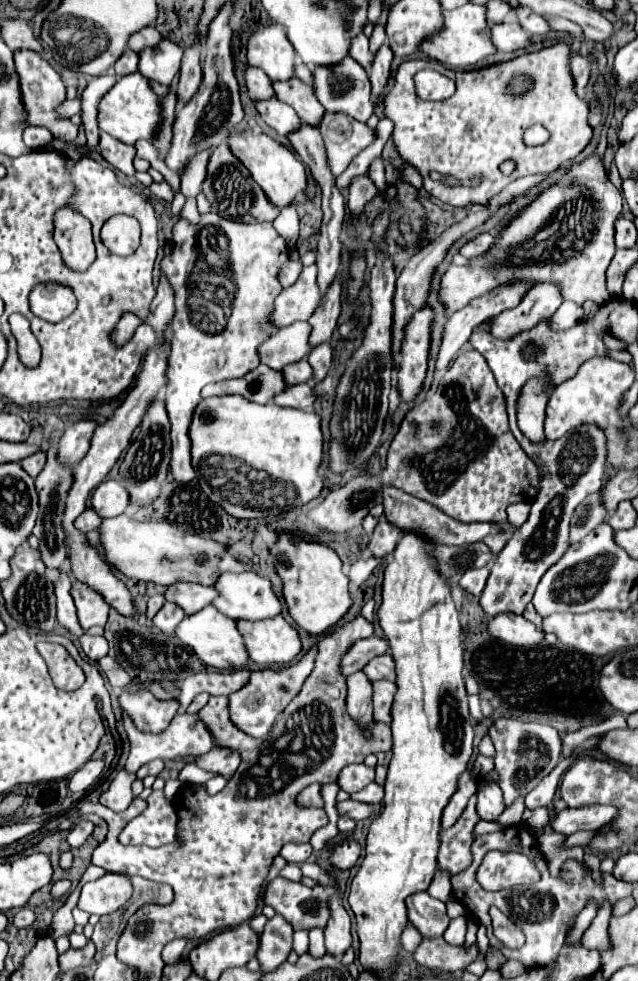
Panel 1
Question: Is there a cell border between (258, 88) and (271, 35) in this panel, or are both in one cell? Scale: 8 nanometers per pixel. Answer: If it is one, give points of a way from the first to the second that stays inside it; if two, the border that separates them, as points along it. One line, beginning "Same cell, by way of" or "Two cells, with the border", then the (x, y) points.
Two cells, with the border (248, 66), (262, 69), (272, 79), (272, 82)

